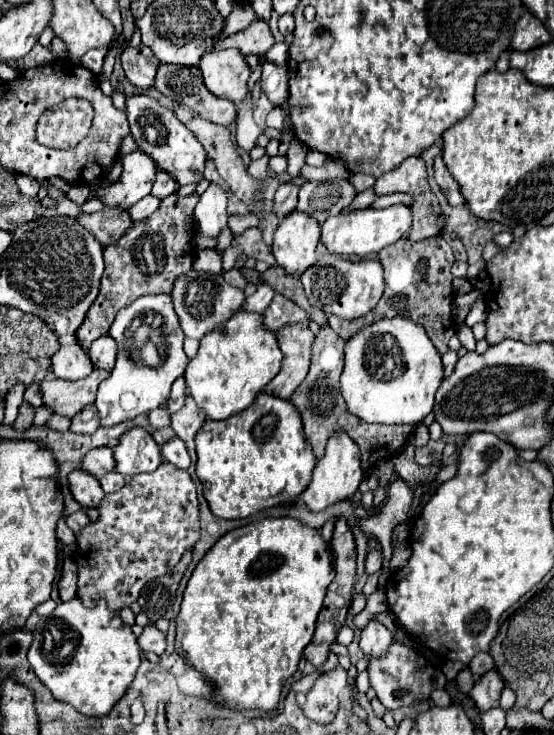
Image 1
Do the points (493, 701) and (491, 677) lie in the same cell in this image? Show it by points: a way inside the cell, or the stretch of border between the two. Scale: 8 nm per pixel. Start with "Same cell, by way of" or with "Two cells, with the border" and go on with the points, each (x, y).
Same cell, by way of (491, 689)

